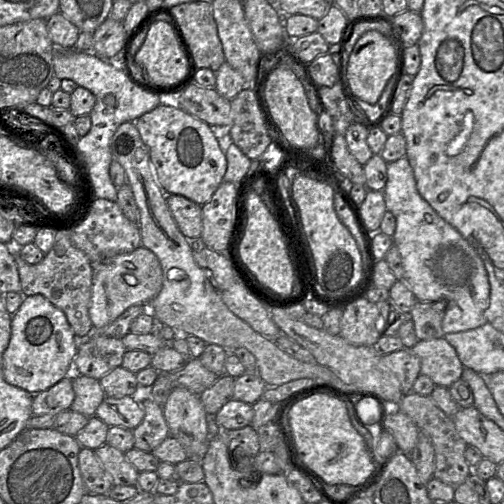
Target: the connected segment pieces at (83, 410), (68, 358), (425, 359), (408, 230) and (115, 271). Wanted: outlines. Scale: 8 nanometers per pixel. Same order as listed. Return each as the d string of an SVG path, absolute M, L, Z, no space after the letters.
M73 374L75 398L70 409L87 417L94 416L97 408L106 397L98 379Z
M40 294L25 296L19 309L11 316L11 335L3 354L5 381L36 395L73 374L74 358L79 340L64 312Z
M444 337L419 340L409 350L418 357L421 374L428 376L436 386L448 388L461 379L464 367Z
M406 157L388 163L383 193L386 209L396 219L392 238L402 257L404 281L417 301L446 300L442 321L444 334L471 330L486 324L490 282L484 262L474 247L420 195L413 169Z
M140 246L127 253L114 255L93 264L92 291L89 317L95 328L115 321L133 305L148 305L162 288L163 273L157 256Z

